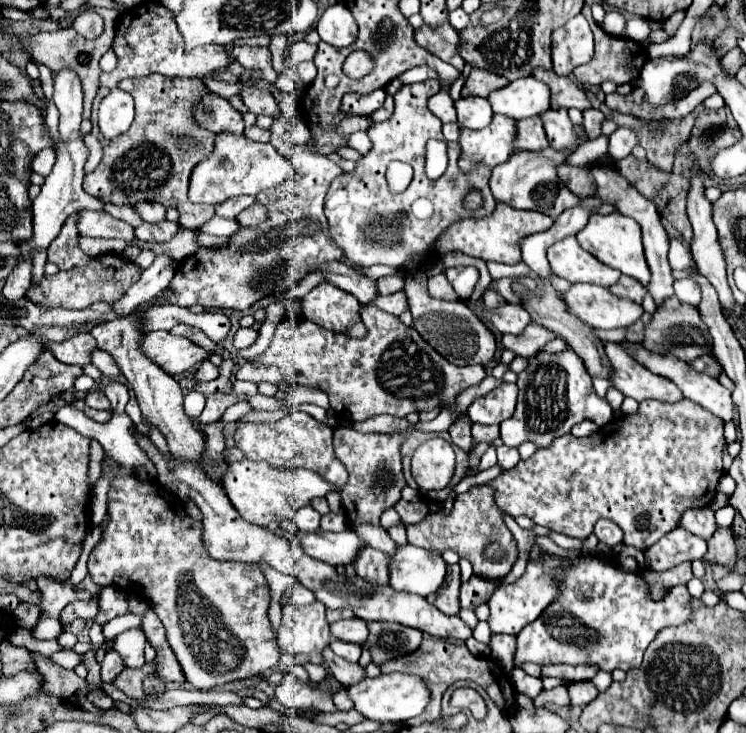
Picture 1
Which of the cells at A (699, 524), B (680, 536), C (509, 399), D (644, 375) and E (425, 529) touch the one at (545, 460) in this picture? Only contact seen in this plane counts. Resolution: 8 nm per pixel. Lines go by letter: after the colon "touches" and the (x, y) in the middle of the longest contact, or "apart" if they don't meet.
A: touches (689, 508)
B: touches (660, 538)
C: apart
D: touches (662, 401)
E: touches (494, 499)

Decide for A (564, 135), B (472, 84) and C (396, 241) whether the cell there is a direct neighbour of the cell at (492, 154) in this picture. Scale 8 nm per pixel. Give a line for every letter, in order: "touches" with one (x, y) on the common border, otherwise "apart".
A: apart
B: apart
C: touches (474, 167)

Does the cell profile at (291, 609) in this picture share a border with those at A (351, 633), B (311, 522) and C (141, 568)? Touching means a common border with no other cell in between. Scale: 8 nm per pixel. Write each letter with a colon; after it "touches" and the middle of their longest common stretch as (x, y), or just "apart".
A: touches (329, 632)
B: apart
C: touches (276, 641)

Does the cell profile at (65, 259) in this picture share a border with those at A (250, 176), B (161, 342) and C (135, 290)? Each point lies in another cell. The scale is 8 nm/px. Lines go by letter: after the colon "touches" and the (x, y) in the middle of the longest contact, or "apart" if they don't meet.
A: apart
B: apart
C: apart

